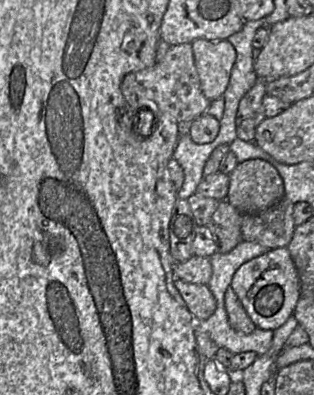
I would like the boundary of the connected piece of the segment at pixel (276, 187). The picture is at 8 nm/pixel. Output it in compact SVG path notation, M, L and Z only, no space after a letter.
M262 159L240 162L229 174L226 201L239 213L259 213L284 198L284 183L277 169Z

